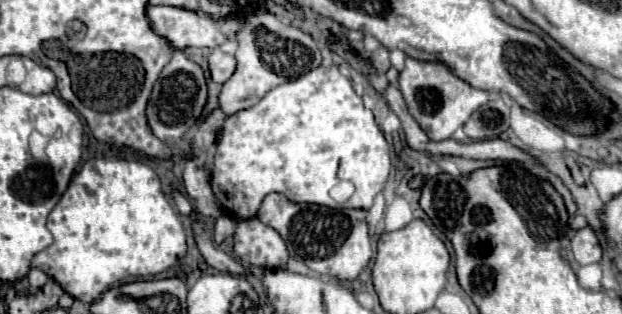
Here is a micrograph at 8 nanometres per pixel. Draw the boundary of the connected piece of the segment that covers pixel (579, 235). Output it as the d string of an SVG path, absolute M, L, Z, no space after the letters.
M589 227L579 229L575 233L575 237L571 239L571 253L573 253L575 263L579 263L579 265L599 263L601 247L599 247L599 241L597 241L595 233Z

